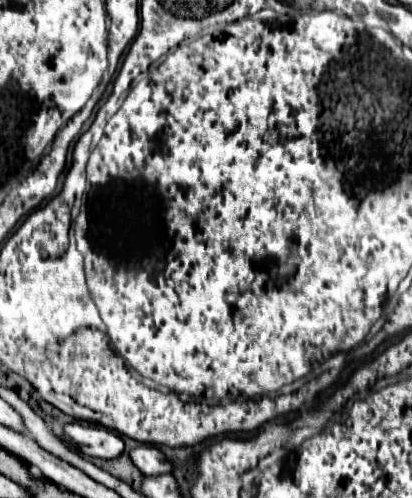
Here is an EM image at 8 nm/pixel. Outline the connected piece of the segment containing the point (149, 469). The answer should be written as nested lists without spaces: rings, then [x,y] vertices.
[[[141,445],[133,449],[131,459],[143,475],[163,475],[163,473],[173,471],[173,465],[165,459],[165,455],[157,447],[151,447],[151,445]]]

